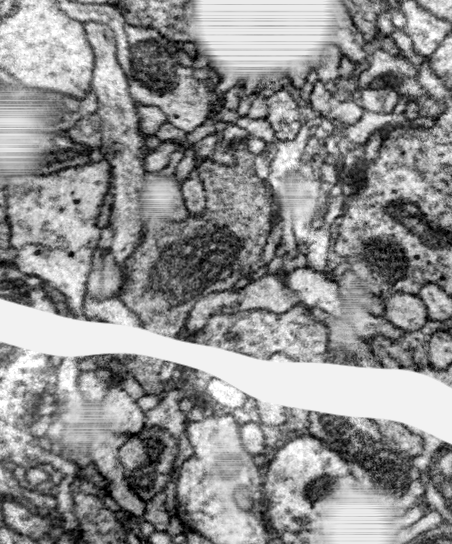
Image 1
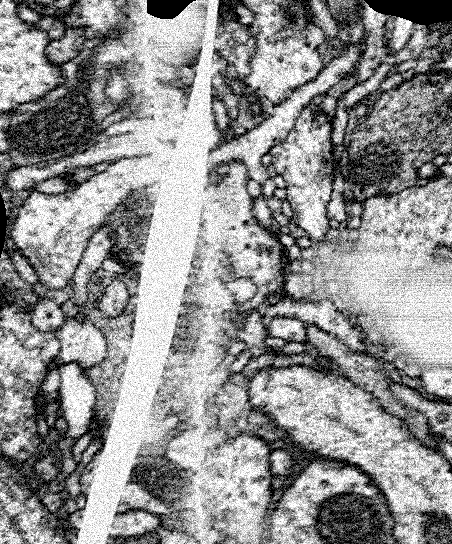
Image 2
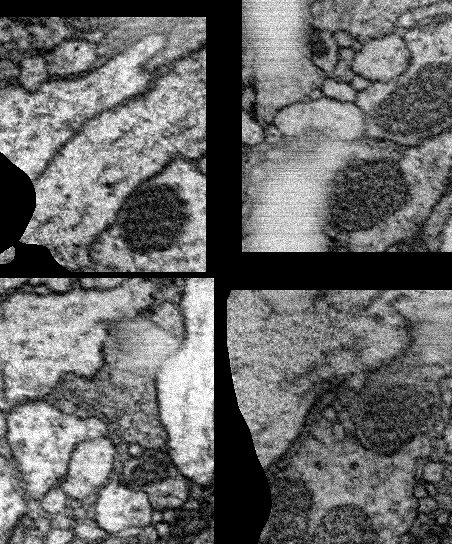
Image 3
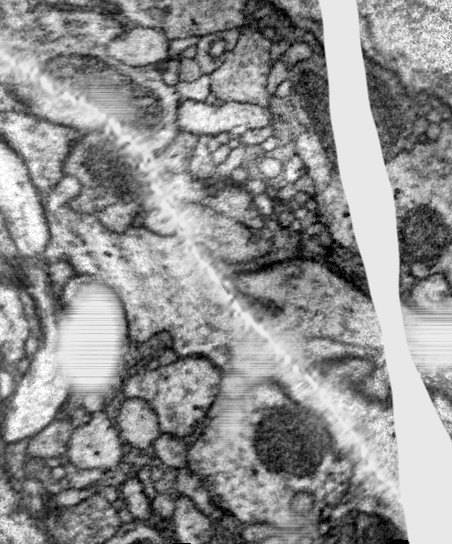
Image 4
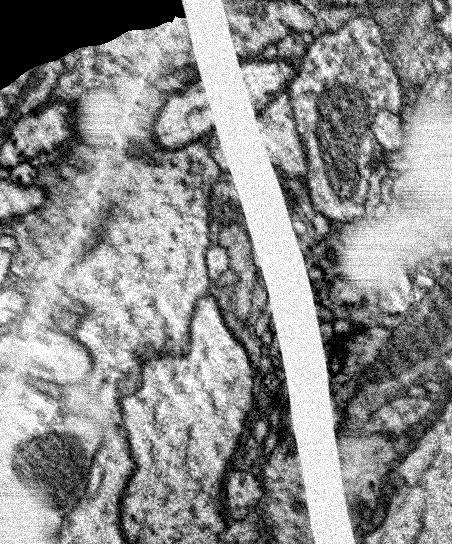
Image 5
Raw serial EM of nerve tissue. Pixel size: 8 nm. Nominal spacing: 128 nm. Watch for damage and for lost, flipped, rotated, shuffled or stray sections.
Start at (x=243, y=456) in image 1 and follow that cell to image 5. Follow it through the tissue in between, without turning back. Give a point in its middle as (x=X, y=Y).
(x=50, y=356)

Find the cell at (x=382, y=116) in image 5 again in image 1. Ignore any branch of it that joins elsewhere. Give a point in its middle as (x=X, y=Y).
(x=157, y=82)

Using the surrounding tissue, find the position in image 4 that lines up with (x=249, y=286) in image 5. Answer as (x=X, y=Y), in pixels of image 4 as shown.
(x=204, y=216)

